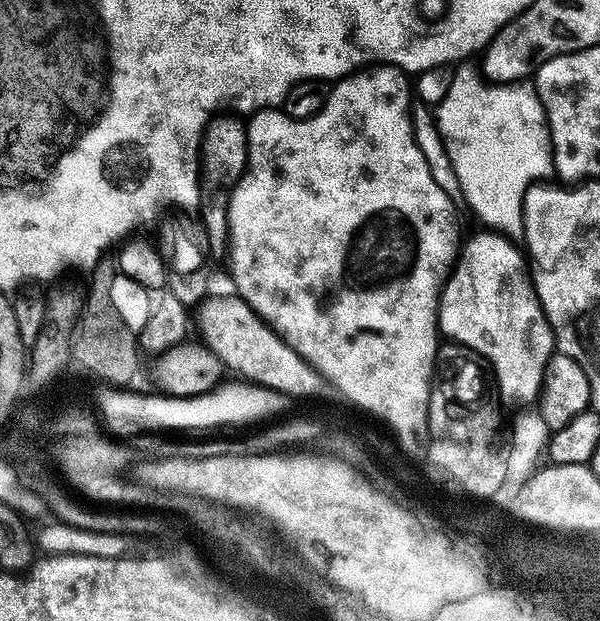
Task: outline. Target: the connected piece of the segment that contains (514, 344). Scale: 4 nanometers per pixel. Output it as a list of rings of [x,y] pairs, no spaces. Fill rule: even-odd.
[[[480,230],[480,231],[484,231],[484,232],[476,232],[473,234],[472,237],[469,238],[469,240],[467,237],[467,239],[465,239],[463,241],[462,247],[459,249],[458,255],[457,255],[449,273],[448,273],[445,281],[444,281],[444,287],[440,289],[440,311],[438,313],[438,328],[439,328],[439,331],[441,333],[443,333],[443,335],[444,335],[444,332],[446,335],[448,335],[445,337],[447,337],[447,339],[449,341],[452,341],[452,342],[455,342],[458,344],[463,344],[465,348],[471,350],[473,353],[475,353],[475,355],[477,357],[483,358],[486,361],[486,364],[487,364],[486,359],[488,359],[489,365],[487,364],[487,367],[490,369],[490,372],[491,372],[490,367],[492,367],[492,372],[494,375],[496,375],[496,388],[498,391],[500,391],[501,402],[504,404],[509,404],[509,406],[512,407],[512,410],[524,410],[524,409],[527,409],[529,406],[535,405],[537,403],[537,401],[539,401],[539,399],[540,399],[540,387],[542,387],[542,385],[544,385],[544,375],[546,374],[546,366],[548,365],[548,359],[554,355],[554,349],[556,347],[555,338],[552,337],[552,330],[551,330],[550,322],[548,321],[548,319],[546,318],[546,314],[542,310],[542,306],[540,305],[540,299],[538,299],[538,297],[536,296],[536,286],[535,286],[535,284],[532,283],[529,273],[526,271],[525,253],[523,251],[521,251],[521,249],[519,252],[519,250],[516,249],[519,247],[517,247],[517,245],[515,243],[513,243],[513,241],[509,240],[508,237],[506,237],[506,236],[500,235],[500,233],[495,230]]]

